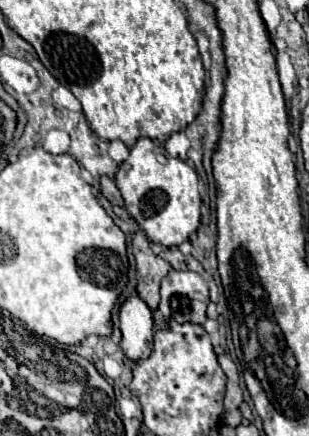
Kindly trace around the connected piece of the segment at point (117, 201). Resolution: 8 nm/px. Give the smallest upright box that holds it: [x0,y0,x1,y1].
[101,176,123,206]

